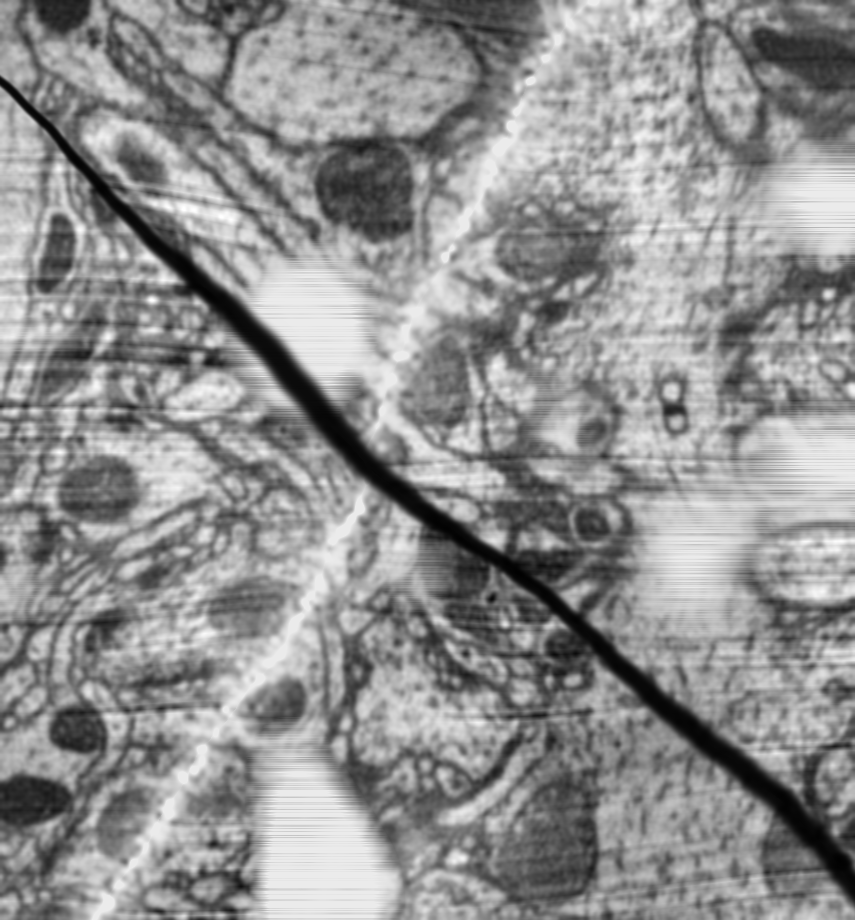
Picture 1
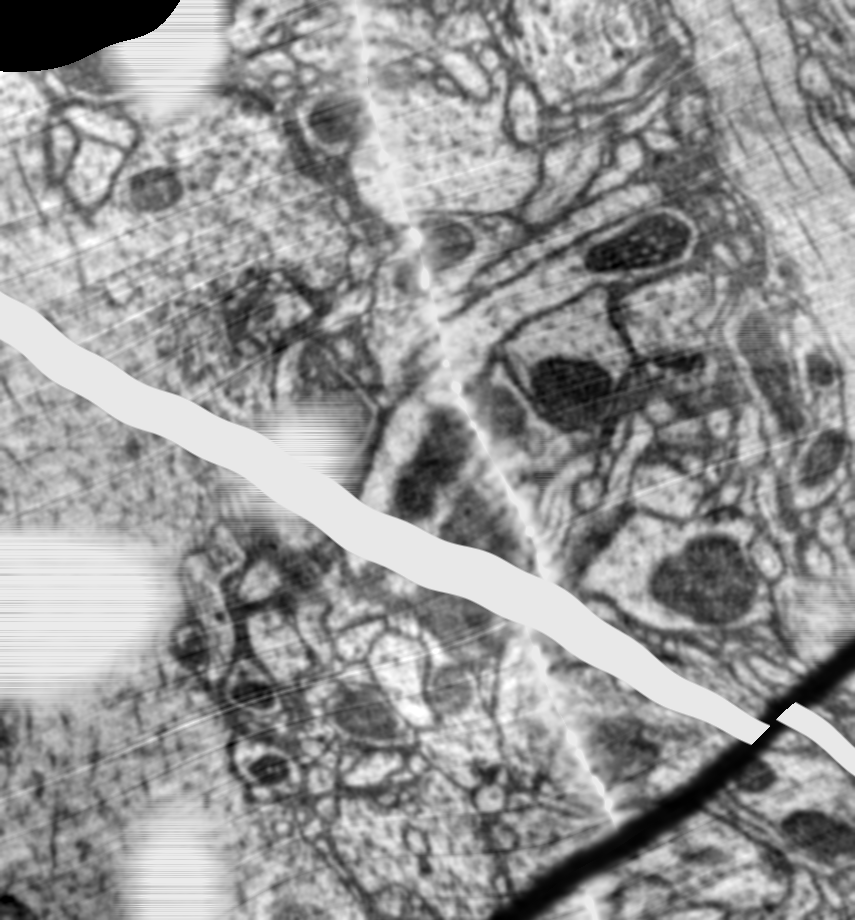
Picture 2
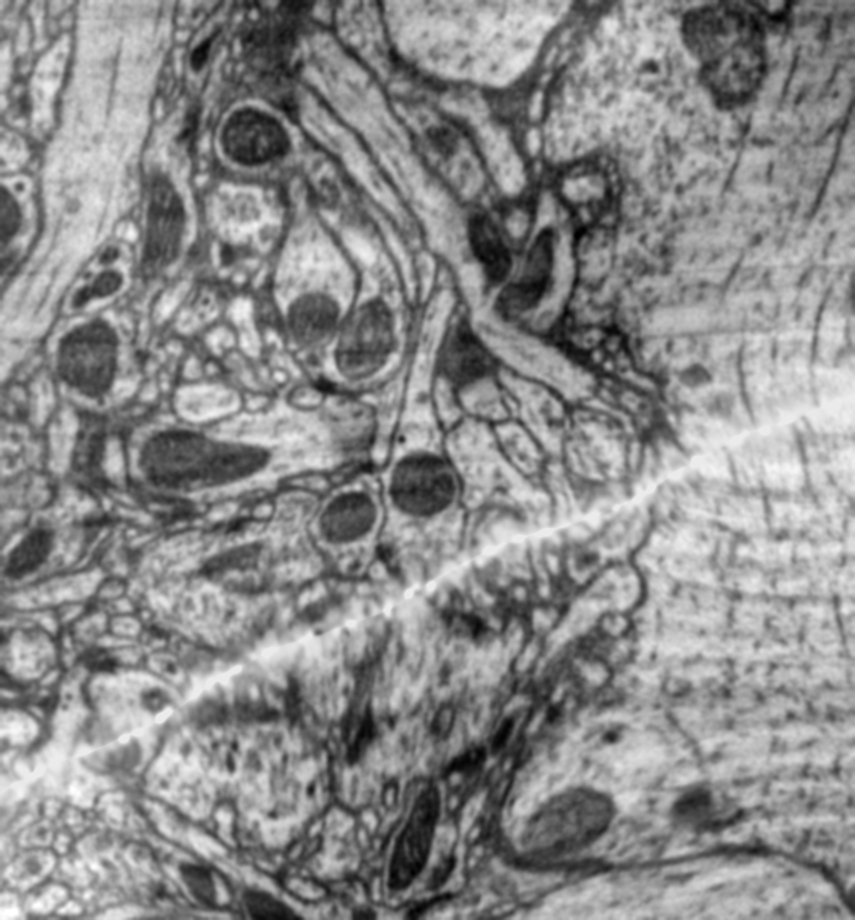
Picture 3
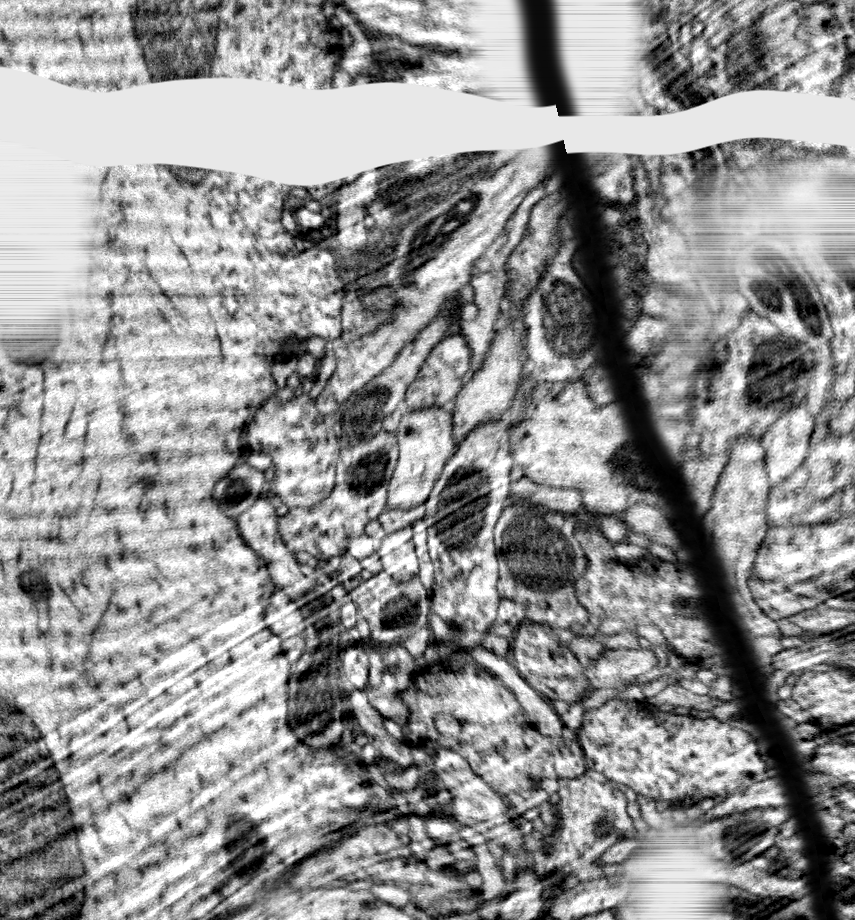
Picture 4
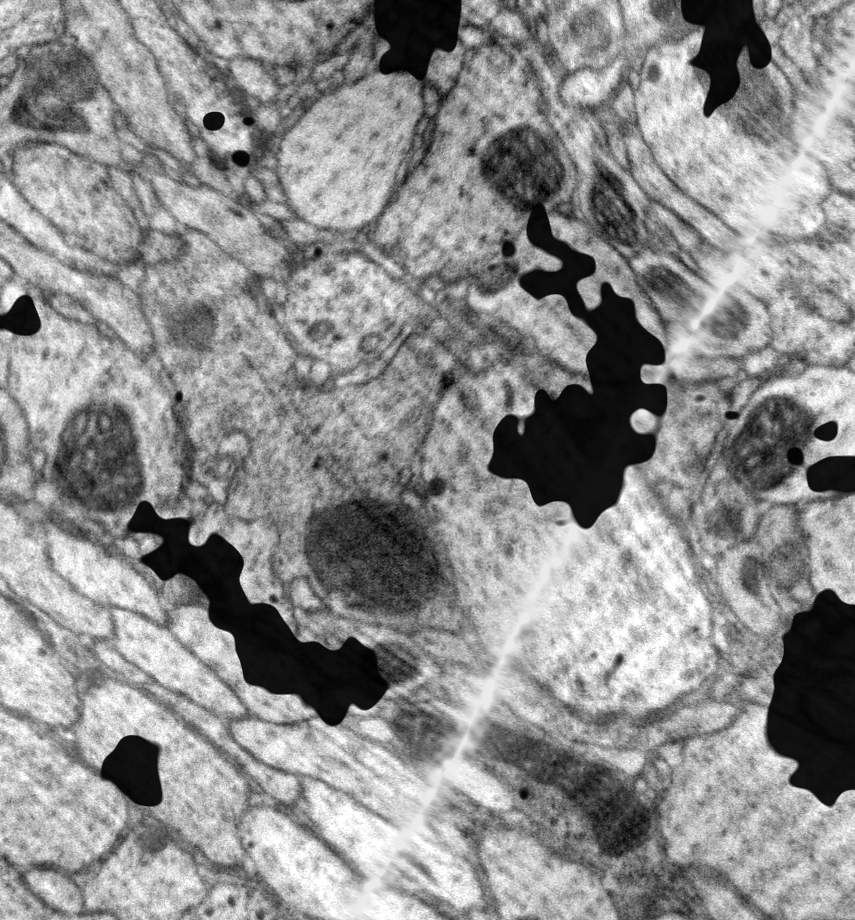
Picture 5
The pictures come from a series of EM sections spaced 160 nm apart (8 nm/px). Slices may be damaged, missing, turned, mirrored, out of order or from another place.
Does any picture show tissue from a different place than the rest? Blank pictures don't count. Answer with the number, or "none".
5

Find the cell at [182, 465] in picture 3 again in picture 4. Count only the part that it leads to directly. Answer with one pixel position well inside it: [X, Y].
[624, 454]

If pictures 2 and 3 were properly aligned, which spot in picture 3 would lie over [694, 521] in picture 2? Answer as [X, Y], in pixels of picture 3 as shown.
[185, 416]

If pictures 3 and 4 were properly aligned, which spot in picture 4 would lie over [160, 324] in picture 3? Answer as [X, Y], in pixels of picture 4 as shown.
[704, 329]

